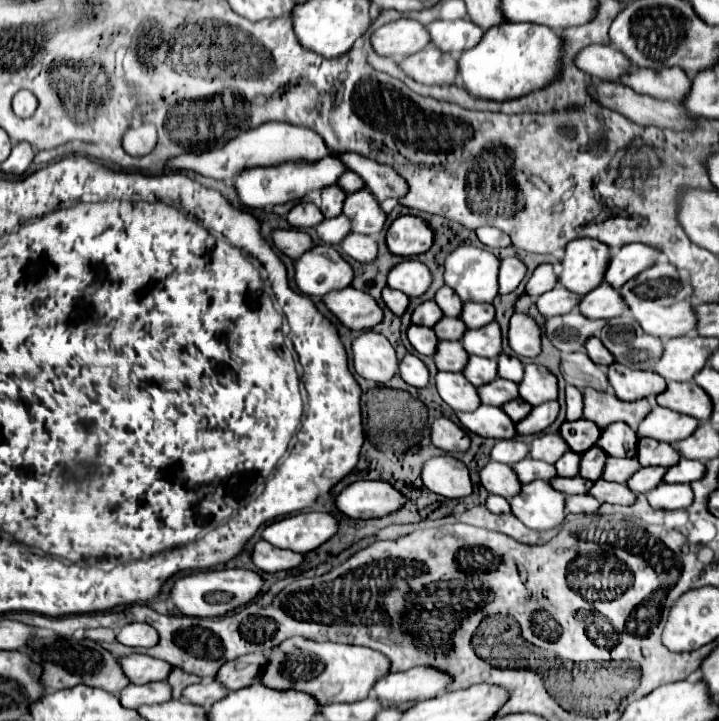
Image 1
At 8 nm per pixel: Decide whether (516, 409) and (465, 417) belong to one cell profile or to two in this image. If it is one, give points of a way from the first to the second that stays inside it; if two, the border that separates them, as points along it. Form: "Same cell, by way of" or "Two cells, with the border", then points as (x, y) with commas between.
Two cells, with the border (502, 407), (502, 410), (504, 410), (504, 412), (516, 423)

